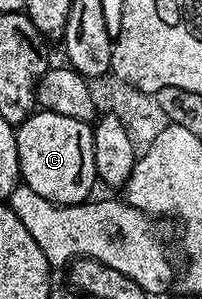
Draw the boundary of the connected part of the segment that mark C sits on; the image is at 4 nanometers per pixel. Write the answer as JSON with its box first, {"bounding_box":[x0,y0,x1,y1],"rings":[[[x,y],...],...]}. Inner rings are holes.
{"bounding_box":[16,111,96,205],"rings":[[[35,111],[29,119],[16,129],[18,148],[18,171],[21,180],[36,195],[44,195],[53,205],[79,205],[87,200],[96,186],[94,172],[94,131],[87,122],[68,119],[68,115],[56,115],[45,111]]]}

